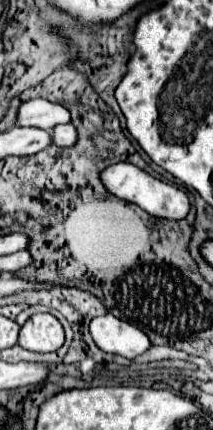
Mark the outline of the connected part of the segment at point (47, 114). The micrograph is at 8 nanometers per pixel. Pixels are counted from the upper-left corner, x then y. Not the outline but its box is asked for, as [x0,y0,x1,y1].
[16,99,70,131]

